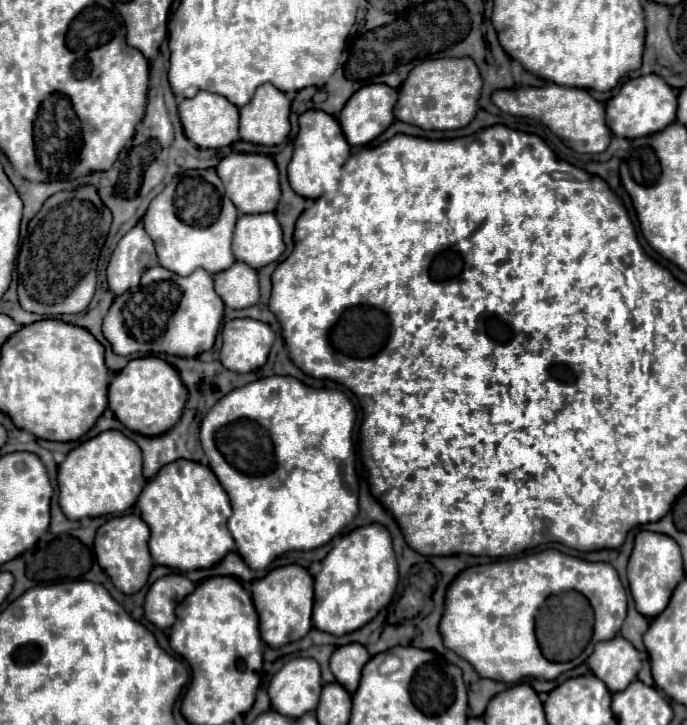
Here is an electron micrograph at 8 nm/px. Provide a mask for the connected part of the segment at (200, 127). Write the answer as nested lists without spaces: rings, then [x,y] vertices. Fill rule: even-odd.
[[[199,91],[195,97],[183,99],[179,103],[179,117],[185,137],[201,149],[221,149],[239,139],[239,109],[221,95]]]

